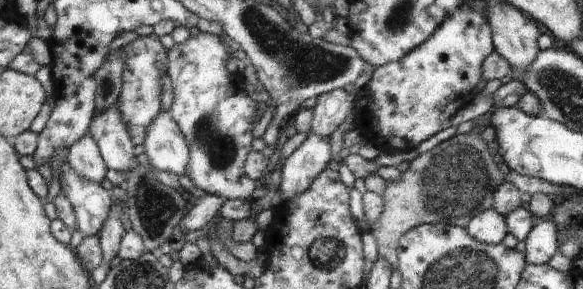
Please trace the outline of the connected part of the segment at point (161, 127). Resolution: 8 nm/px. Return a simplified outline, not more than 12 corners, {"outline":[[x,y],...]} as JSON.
{"outline":[[172,110],[150,125],[142,149],[158,170],[187,175],[191,152]]}

